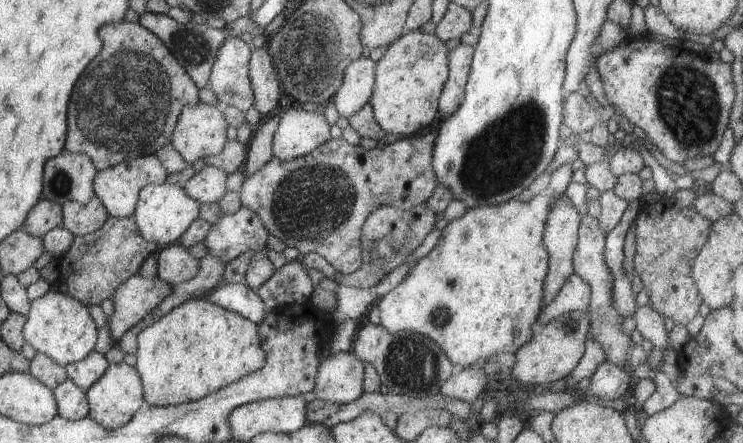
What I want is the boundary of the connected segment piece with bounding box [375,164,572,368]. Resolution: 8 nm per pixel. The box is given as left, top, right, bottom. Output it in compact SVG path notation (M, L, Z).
M570 164L557 166L550 174L545 190L527 202L510 199L508 202L482 205L467 209L457 220L451 220L441 230L439 242L423 256L407 276L389 290L379 301L380 326L389 333L400 331L417 332L433 340L447 356L452 365L473 367L476 360L489 360L499 353L515 352L531 340L531 325L537 321L542 310L543 282L548 270L548 253L543 247L543 228L547 212L557 196L563 196L572 180Z

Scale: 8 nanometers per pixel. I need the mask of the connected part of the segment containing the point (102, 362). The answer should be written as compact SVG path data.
M92 351L83 360L73 362L64 368L67 378L85 391L91 384L95 384L95 381L101 377L108 366L109 364L103 355Z

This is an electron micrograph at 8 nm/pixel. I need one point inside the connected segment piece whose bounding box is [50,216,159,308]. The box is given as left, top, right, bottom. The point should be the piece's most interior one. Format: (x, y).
(95, 264)

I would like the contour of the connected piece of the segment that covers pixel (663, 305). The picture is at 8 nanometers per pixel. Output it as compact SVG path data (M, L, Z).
M655 202L641 204L636 215L634 270L643 283L649 297L647 305L663 318L670 318L674 325L687 325L698 314L702 299L690 276L695 256L707 241L711 223L700 216L691 206L673 210L669 204L661 216L655 210Z

